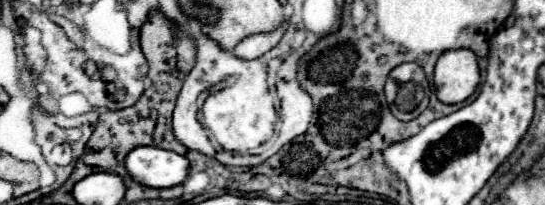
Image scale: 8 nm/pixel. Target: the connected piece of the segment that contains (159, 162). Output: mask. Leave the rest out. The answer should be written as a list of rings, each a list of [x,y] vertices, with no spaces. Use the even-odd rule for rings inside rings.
[[[135,147],[125,157],[125,169],[139,185],[163,189],[185,181],[189,161],[183,155],[159,147]]]

